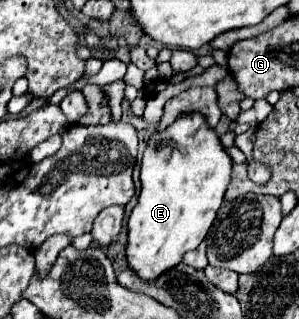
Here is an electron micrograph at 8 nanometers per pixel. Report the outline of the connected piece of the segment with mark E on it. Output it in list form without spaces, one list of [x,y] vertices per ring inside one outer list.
[[[184,113],[168,125],[164,131],[154,131],[148,147],[142,157],[142,171],[140,171],[140,195],[138,203],[130,213],[128,219],[128,265],[142,277],[142,279],[156,279],[160,273],[172,269],[182,261],[186,251],[192,251],[200,245],[206,237],[208,229],[214,223],[216,211],[224,201],[226,187],[230,183],[234,161],[230,159],[226,147],[220,141],[216,129],[208,127],[208,121],[200,113]]]

